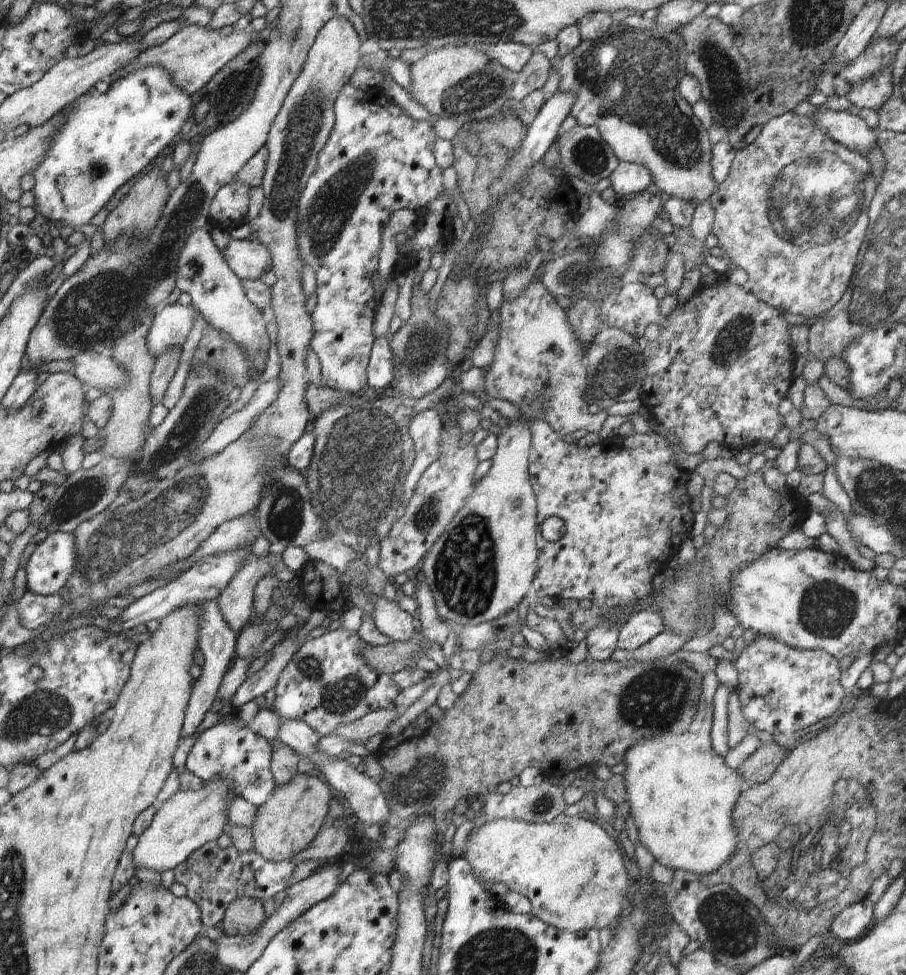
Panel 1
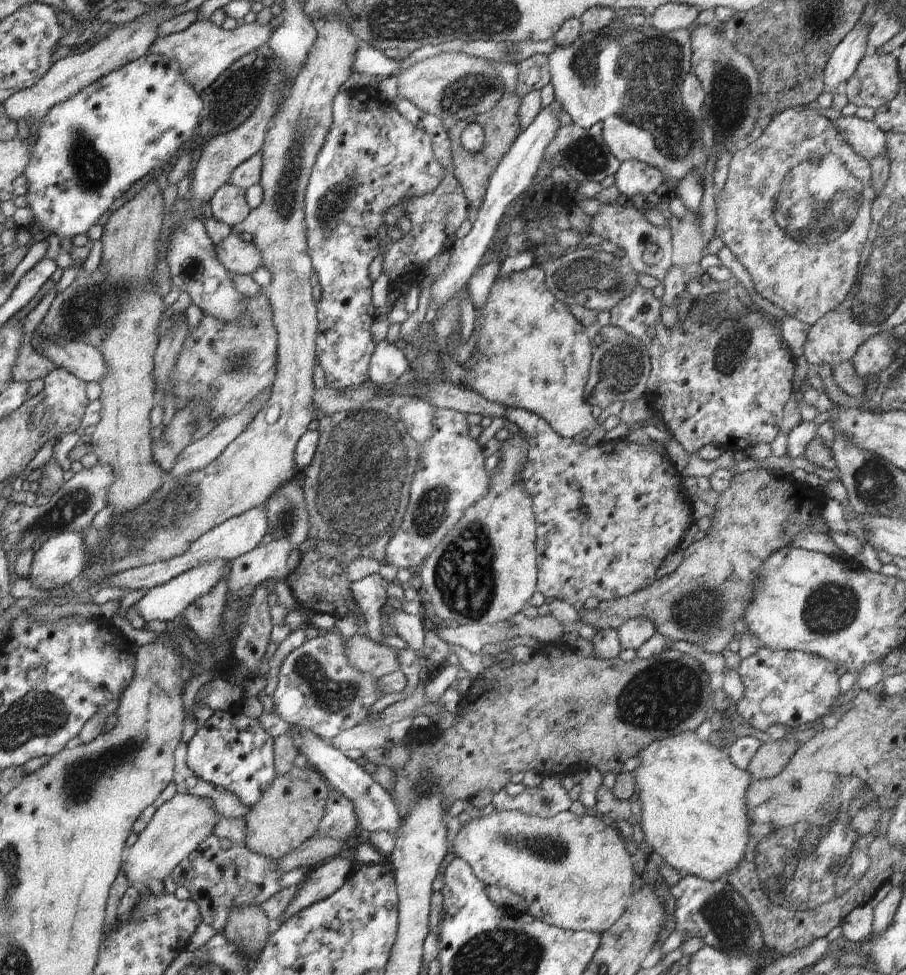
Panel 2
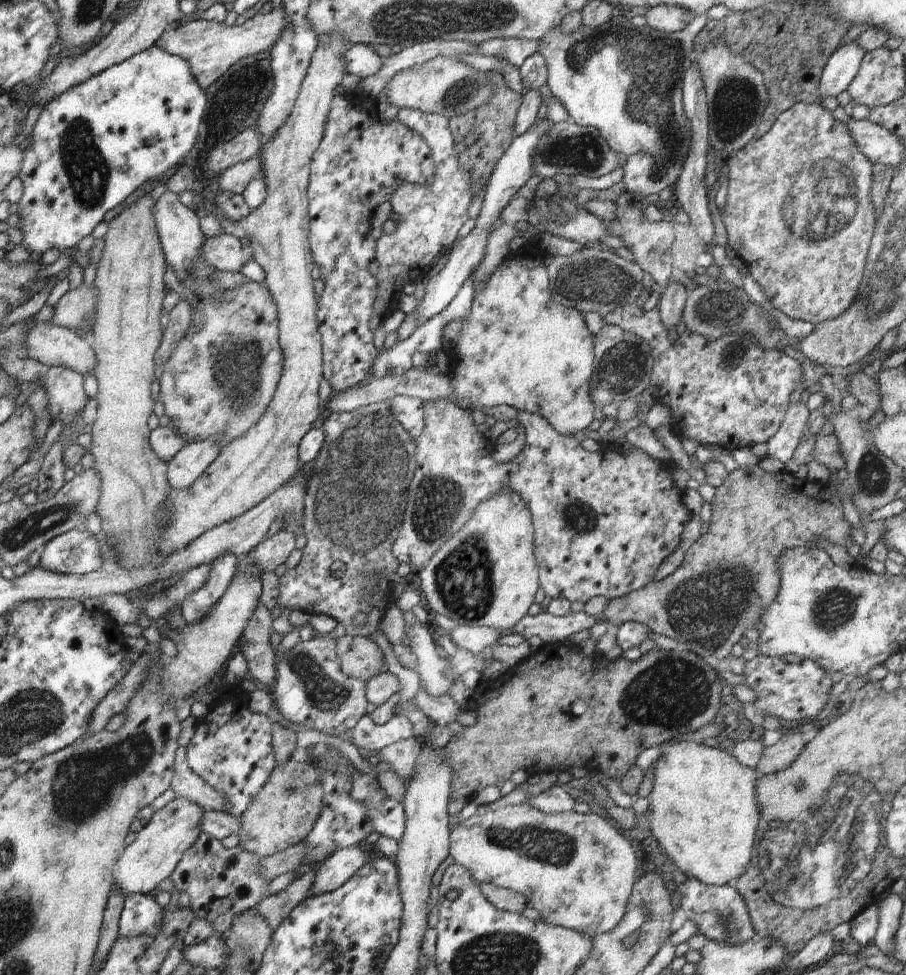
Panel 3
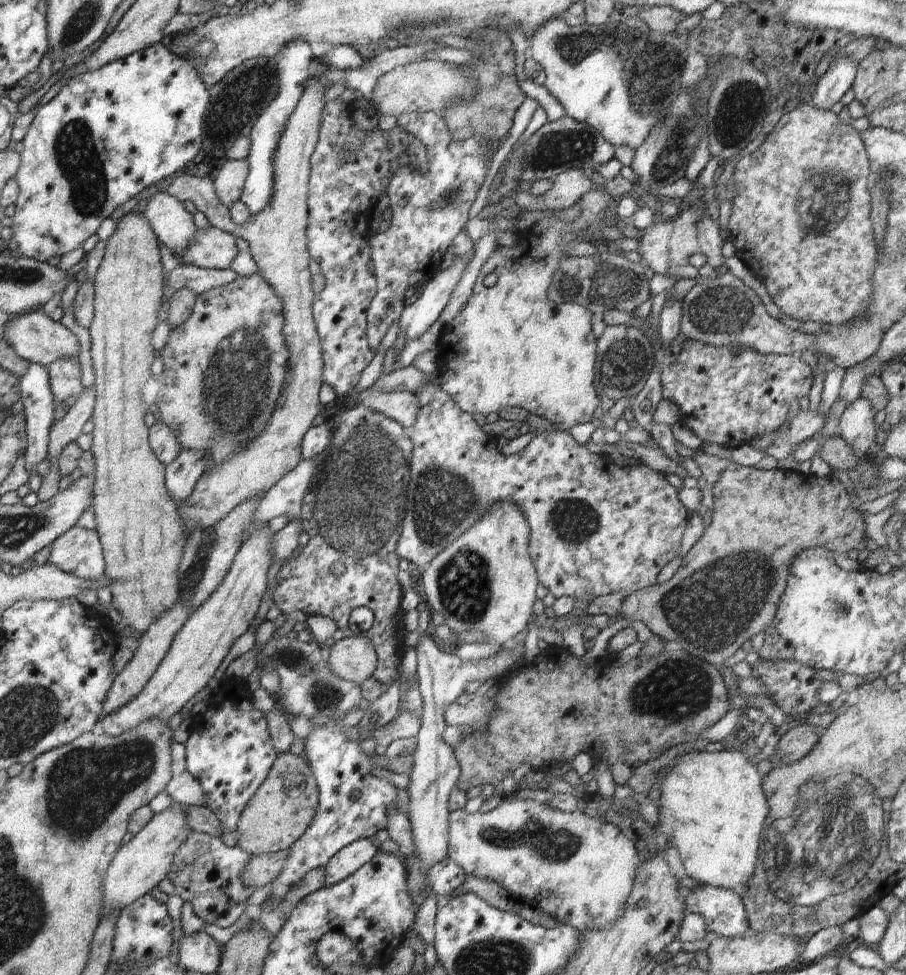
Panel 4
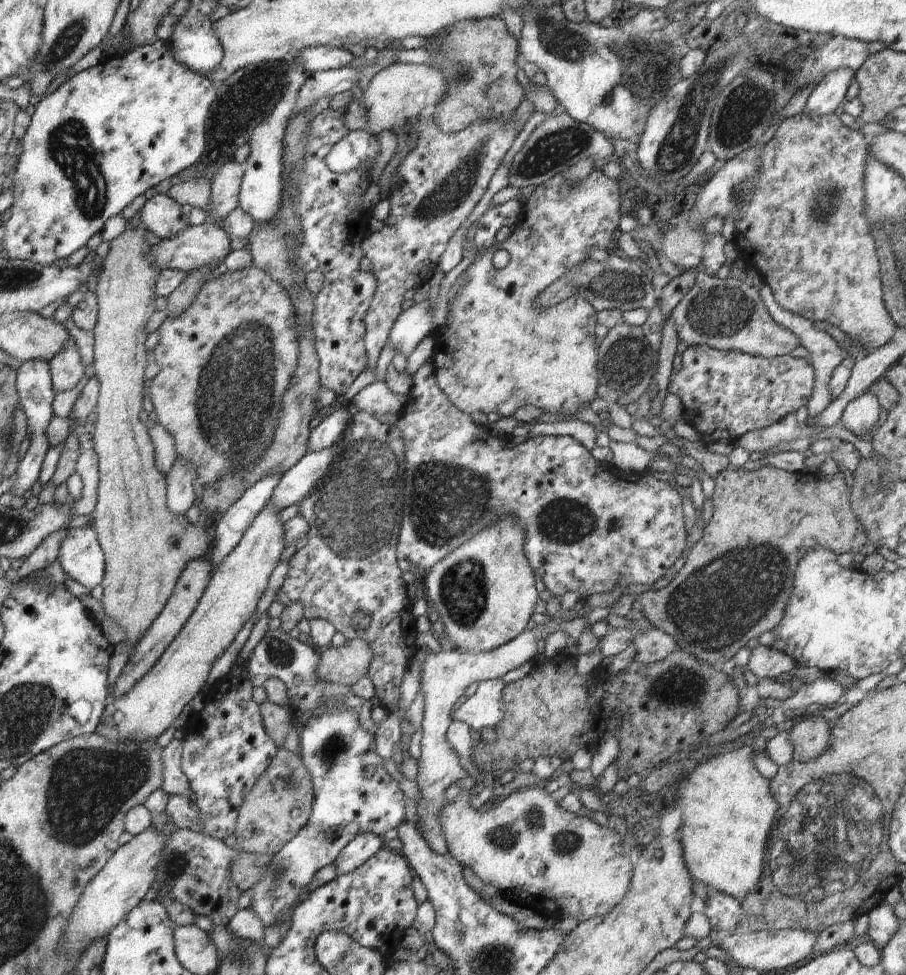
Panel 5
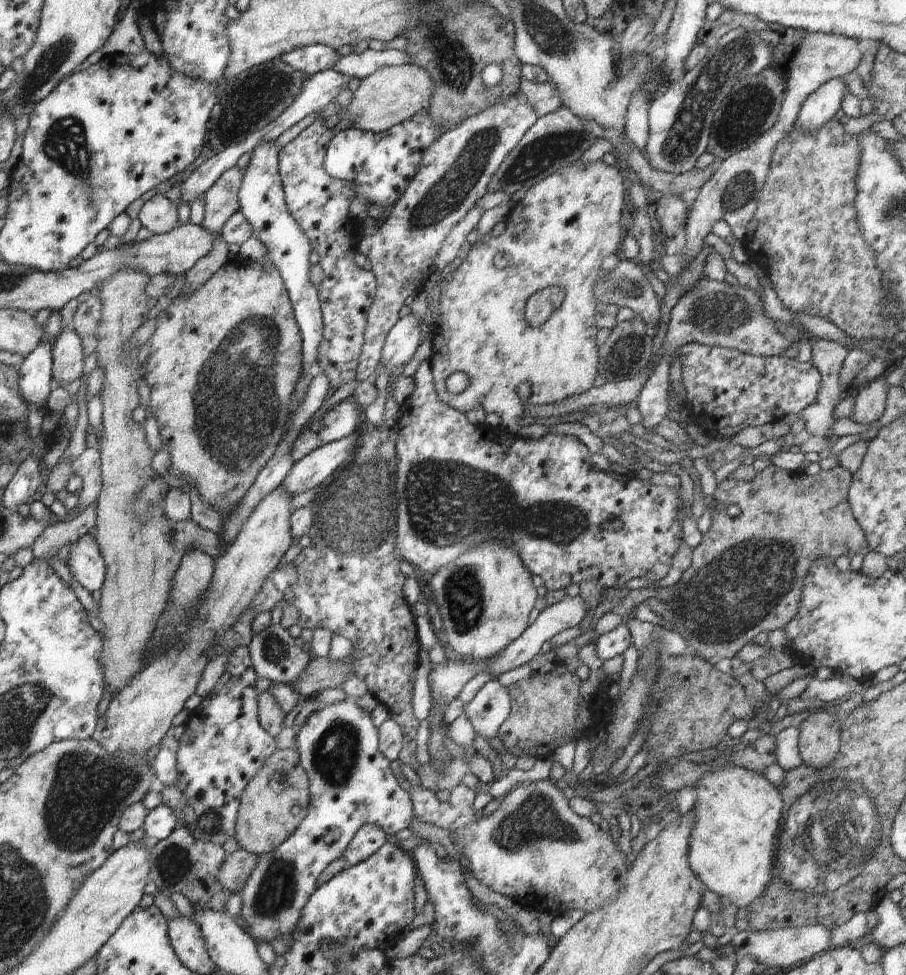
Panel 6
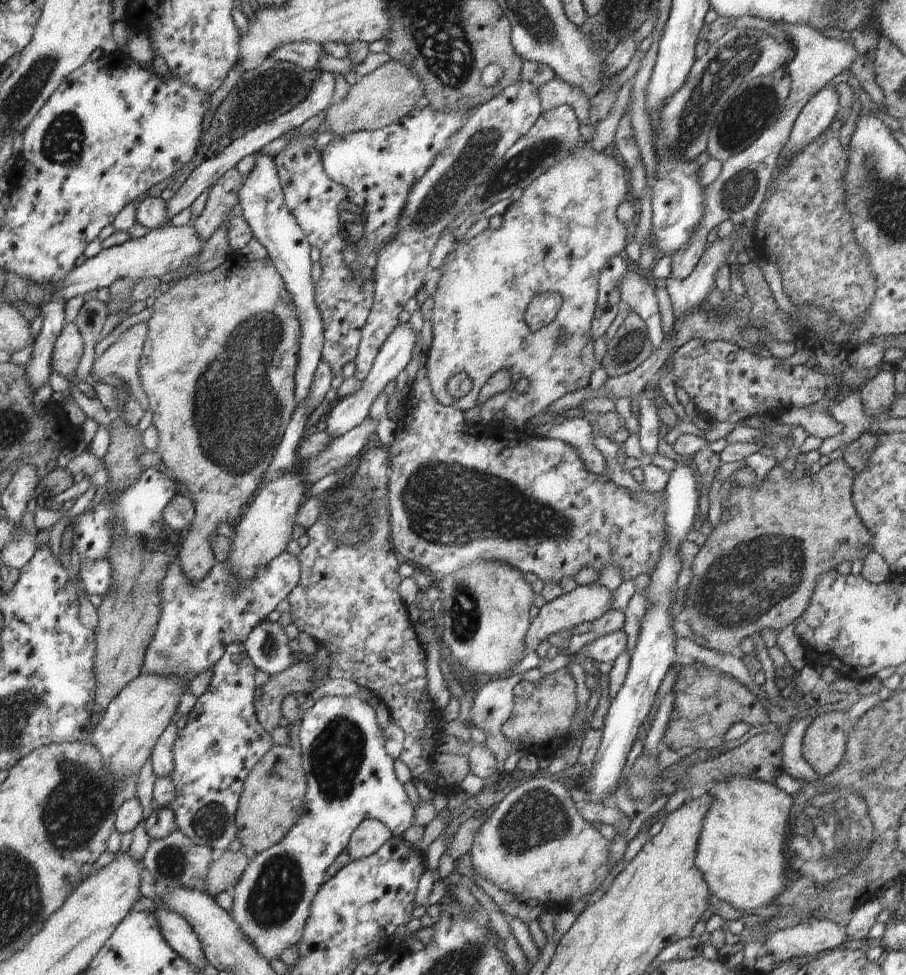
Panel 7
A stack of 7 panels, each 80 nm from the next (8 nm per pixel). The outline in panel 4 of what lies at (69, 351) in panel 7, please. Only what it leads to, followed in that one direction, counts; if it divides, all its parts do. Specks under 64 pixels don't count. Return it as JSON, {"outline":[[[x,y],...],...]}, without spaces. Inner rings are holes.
{"outline":[[[58,359],[47,366],[50,388],[56,406],[65,404],[68,411],[79,401],[83,387],[78,359]]]}

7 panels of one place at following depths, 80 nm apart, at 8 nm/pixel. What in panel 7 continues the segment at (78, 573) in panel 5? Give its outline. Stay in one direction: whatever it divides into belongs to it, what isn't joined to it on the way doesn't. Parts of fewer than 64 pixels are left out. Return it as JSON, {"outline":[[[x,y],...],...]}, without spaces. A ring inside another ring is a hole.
{"outline":[[[86,557],[80,561],[79,580],[89,596],[103,596],[111,585],[113,570],[106,559],[92,560]]]}

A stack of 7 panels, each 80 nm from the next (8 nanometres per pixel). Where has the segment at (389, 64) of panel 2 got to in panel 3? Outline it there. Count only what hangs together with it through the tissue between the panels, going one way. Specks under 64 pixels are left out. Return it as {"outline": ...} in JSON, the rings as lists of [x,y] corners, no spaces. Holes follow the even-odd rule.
{"outline":[[[348,44],[345,47],[343,57],[345,72],[356,74],[362,79],[375,75],[383,66],[382,57],[373,48],[365,44]]]}

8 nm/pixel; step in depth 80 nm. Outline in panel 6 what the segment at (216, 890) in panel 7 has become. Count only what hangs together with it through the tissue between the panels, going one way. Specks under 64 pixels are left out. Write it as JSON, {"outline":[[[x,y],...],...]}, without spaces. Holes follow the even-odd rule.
{"outline":[[[242,848],[229,854],[218,875],[221,887],[231,893],[242,892],[261,856]]]}

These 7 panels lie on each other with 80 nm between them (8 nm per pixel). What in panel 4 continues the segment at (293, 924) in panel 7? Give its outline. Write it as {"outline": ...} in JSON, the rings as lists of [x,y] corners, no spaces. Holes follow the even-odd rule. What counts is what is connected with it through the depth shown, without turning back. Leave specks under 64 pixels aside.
{"outline":[[[323,722],[323,725],[321,728],[314,726],[312,732],[304,738],[304,759],[311,766],[319,792],[317,811],[306,832],[288,849],[287,855],[289,857],[286,866],[272,884],[274,887],[270,896],[271,899],[285,899],[290,889],[296,883],[300,883],[309,870],[326,866],[330,858],[341,848],[357,840],[372,840],[383,836],[384,828],[387,826],[387,816],[392,811],[398,811],[395,803],[397,799],[396,789],[386,779],[375,777],[370,773],[370,767],[375,764],[362,752],[358,744],[350,742],[344,736],[344,731],[348,728],[344,727],[342,722]]]}

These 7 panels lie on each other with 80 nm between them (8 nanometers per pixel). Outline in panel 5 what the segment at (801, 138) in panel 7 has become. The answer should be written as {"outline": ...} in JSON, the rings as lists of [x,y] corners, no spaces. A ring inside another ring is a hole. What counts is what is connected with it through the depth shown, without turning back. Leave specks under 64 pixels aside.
{"outline":[[[837,68],[828,73],[809,95],[804,113],[807,115],[827,115],[845,100],[848,86],[852,84],[855,72],[849,68]]]}

